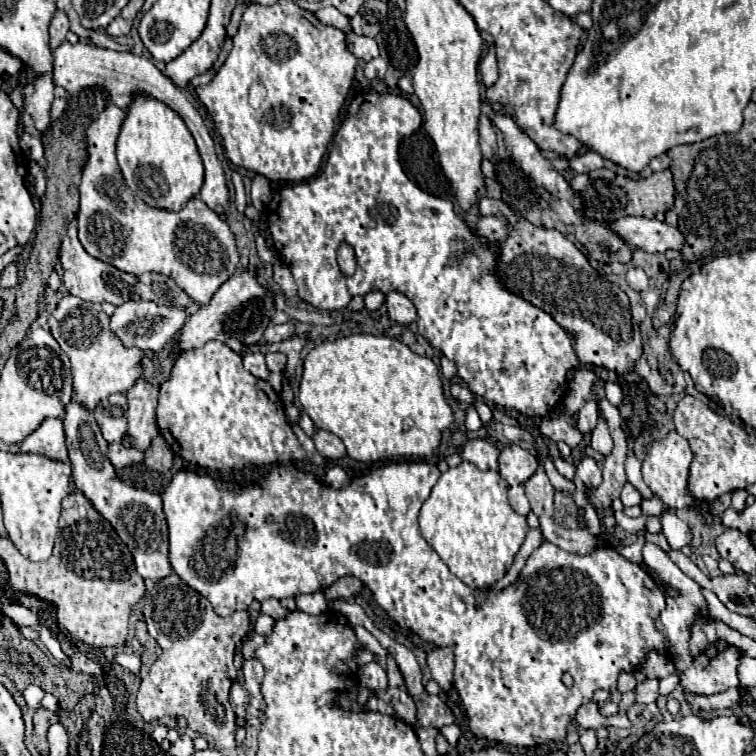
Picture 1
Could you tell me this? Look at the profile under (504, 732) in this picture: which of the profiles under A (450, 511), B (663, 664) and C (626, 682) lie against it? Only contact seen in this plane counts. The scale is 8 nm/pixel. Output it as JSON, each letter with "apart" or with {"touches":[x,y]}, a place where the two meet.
{"A":{"touches":[435,550]},"B":{"touches":[655,652]},"C":{"touches":[619,675]}}

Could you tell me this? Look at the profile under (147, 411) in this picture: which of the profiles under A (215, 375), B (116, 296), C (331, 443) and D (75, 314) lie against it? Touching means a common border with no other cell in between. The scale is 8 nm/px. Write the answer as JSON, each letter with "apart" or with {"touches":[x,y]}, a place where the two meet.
{"A":{"touches":[155,412]},"B":"apart","C":"apart","D":{"touches":[133,384]}}

